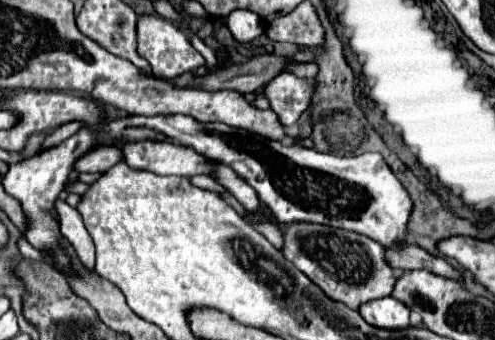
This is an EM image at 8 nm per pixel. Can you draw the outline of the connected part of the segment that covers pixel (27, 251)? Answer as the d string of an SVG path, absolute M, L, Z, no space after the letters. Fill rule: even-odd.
M20 237L20 239L18 239L18 251L20 251L24 257L28 257L28 259L40 259L40 261L42 261L40 251L36 251L30 243L26 243L26 239L24 239L24 237Z

